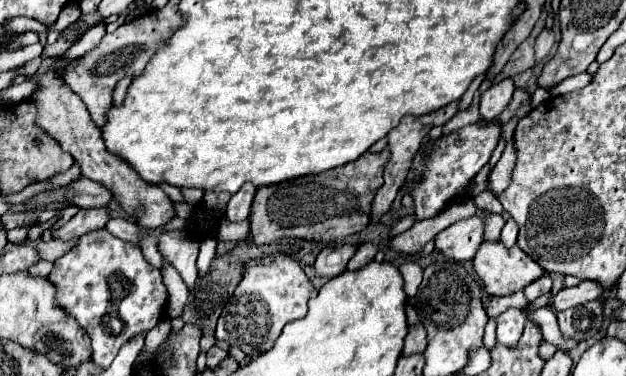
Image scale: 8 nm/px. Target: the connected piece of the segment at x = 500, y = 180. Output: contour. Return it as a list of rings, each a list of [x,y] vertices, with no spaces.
[[[509,142],[501,154],[501,160],[495,164],[495,168],[491,170],[489,174],[489,180],[487,180],[487,192],[499,196],[509,184],[511,184],[511,174],[513,174],[513,168],[515,168],[515,162],[517,162],[517,150],[515,146]]]

